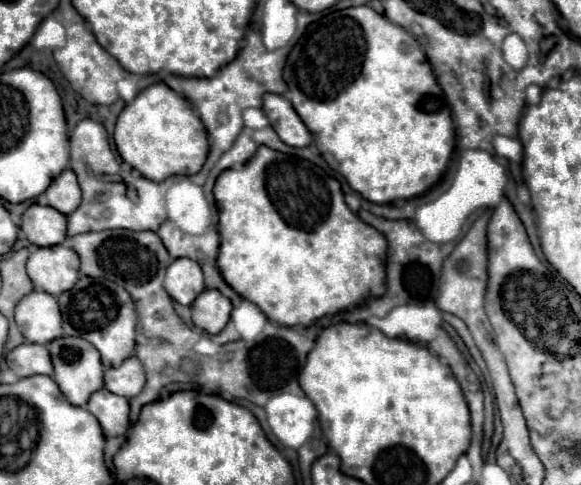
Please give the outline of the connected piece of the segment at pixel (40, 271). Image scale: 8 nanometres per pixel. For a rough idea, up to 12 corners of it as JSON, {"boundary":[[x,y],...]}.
{"boundary":[[37,247],[27,275],[37,291],[61,295],[79,279],[79,257]]}

